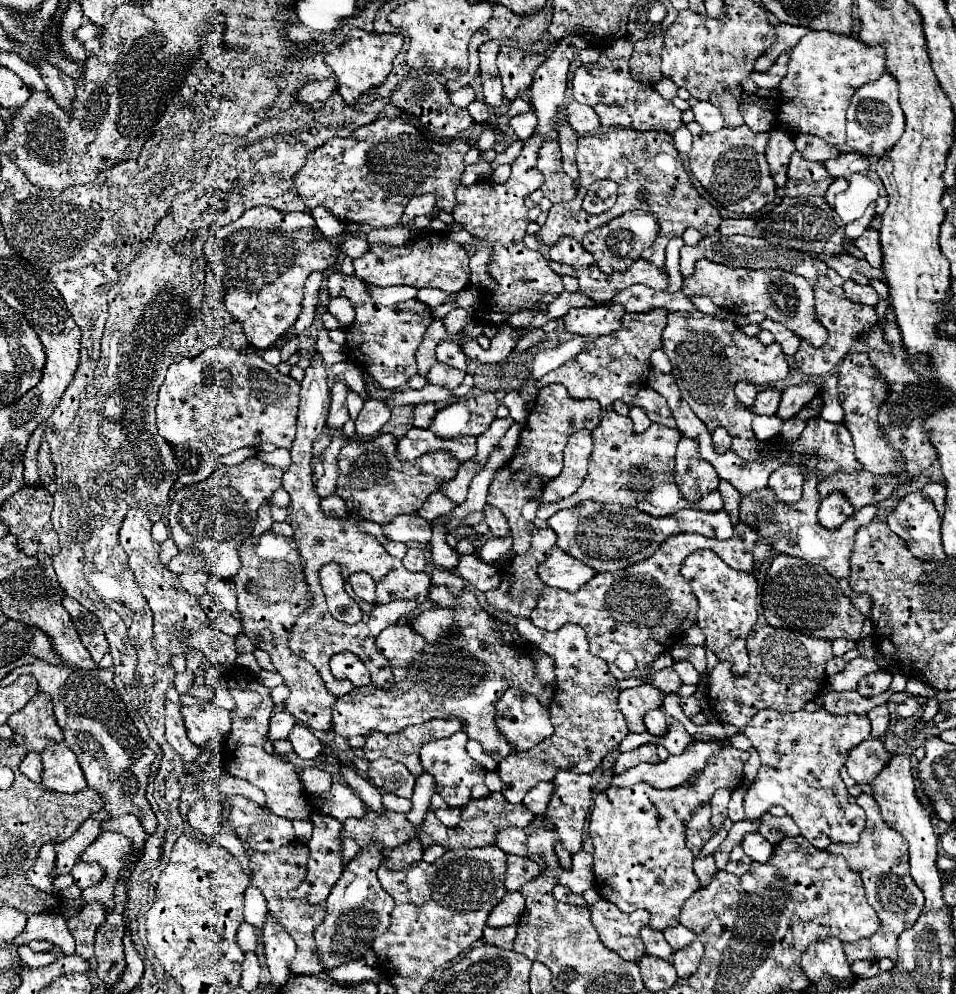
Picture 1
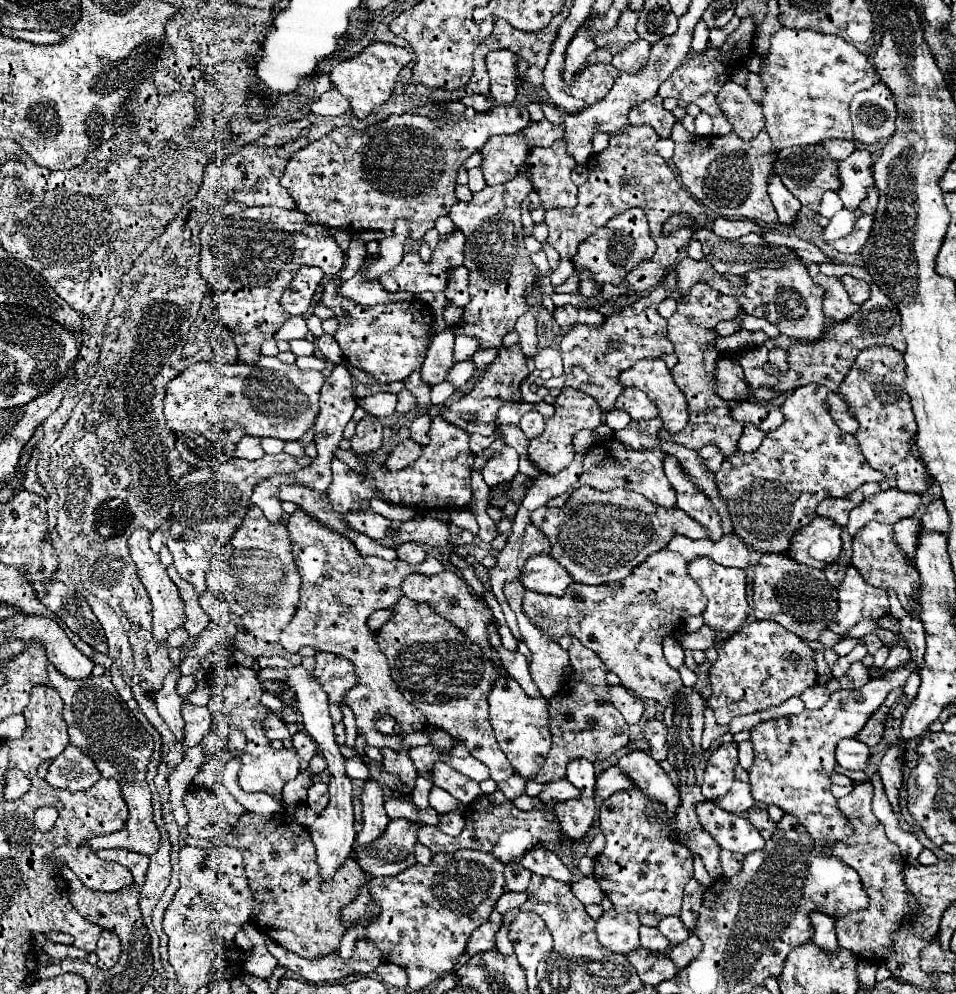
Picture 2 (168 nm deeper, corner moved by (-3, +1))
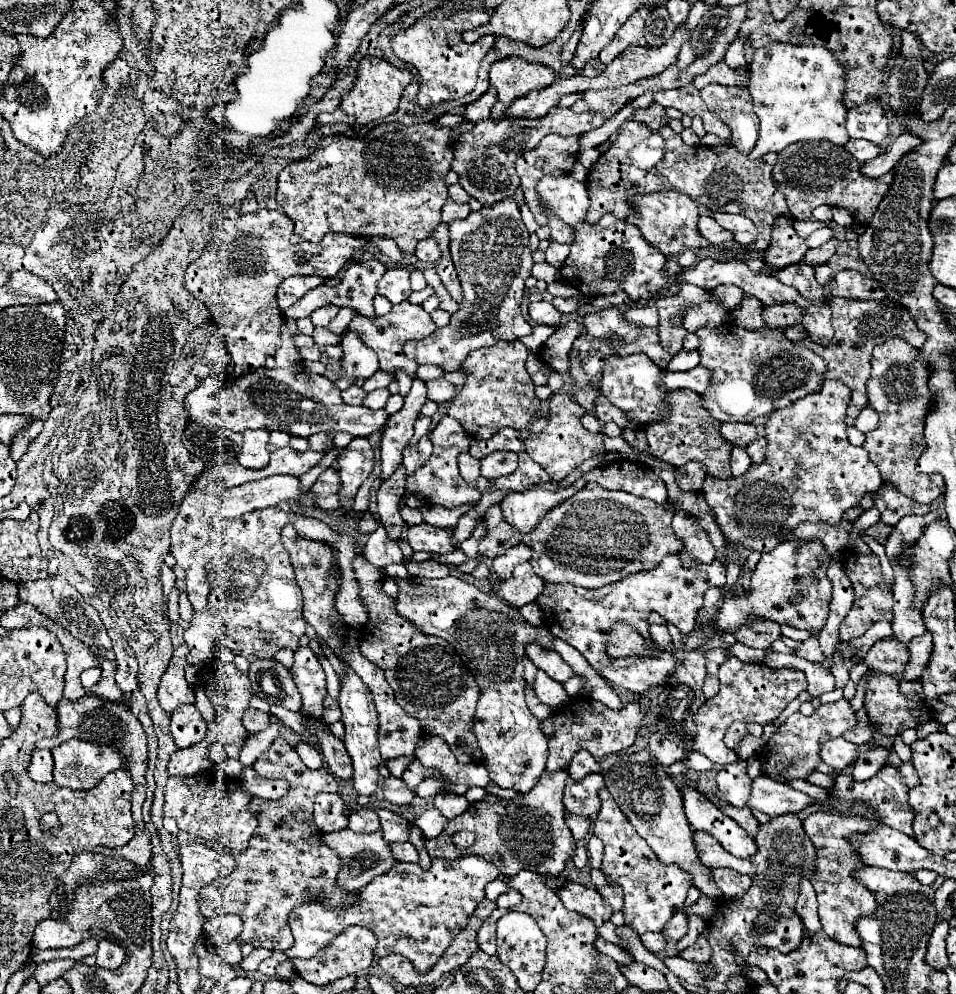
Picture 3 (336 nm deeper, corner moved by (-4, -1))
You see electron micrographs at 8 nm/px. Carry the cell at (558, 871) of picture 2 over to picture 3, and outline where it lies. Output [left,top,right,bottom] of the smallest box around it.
[558,882,614,928]

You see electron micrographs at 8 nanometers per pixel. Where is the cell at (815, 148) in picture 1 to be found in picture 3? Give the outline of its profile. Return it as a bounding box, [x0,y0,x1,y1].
[844,140,880,162]

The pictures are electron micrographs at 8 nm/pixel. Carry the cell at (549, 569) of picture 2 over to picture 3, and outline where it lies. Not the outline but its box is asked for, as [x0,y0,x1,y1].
[490,562,544,608]

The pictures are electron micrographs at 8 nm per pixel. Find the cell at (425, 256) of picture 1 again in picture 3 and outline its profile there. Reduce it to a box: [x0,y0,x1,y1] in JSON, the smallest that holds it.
[378,266,412,304]

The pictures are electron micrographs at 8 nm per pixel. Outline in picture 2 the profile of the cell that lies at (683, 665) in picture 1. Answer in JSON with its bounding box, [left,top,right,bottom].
[663,638,685,670]

